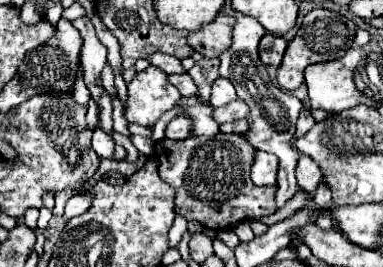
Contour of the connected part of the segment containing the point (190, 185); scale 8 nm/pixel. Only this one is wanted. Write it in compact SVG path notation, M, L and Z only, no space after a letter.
M217 134L213 138L195 136L183 142L161 140L155 146L159 176L175 188L175 212L187 220L197 220L207 228L233 228L241 220L269 216L277 210L277 186L255 186L249 178L255 148L239 134Z

